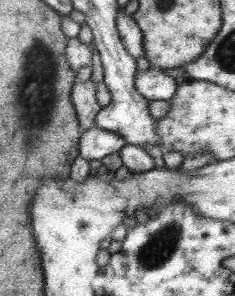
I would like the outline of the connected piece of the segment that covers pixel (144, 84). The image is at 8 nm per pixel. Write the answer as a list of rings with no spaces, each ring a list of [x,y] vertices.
[[[148,68],[143,71],[135,70],[133,87],[147,101],[168,102],[177,85],[175,80],[165,75],[159,68]]]

